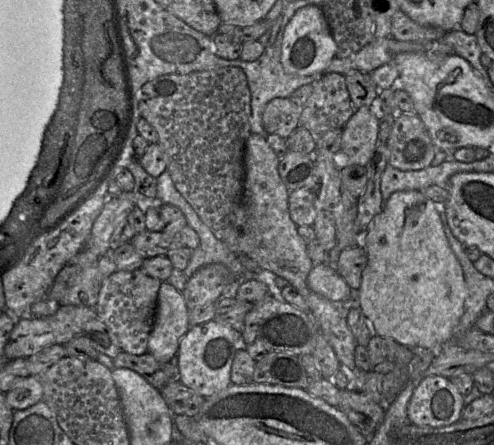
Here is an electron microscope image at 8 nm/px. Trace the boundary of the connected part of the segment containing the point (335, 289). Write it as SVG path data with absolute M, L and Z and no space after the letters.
M327 261L313 265L307 277L308 287L332 302L343 302L350 297L350 287Z

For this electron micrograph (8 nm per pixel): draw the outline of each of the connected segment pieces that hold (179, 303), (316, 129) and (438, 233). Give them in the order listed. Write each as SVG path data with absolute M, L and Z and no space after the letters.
M162 282L147 352L160 362L170 362L177 355L180 341L190 327L189 309L183 293L170 283Z
M325 73L312 86L312 92L302 106L300 125L314 136L336 128L343 129L355 111L345 75Z
M420 190L394 192L381 213L368 225L364 249L367 264L358 289L360 307L375 334L408 348L440 351L444 343L453 339L453 331L464 313L468 289L462 267L445 235L436 203Z

